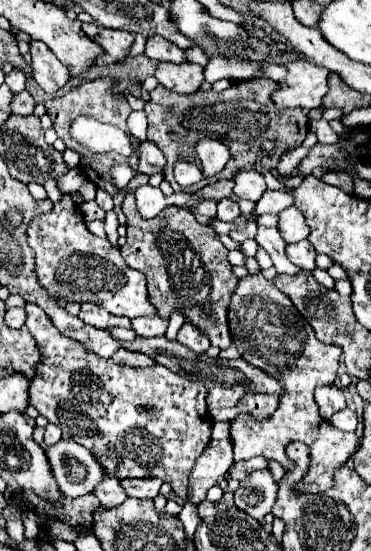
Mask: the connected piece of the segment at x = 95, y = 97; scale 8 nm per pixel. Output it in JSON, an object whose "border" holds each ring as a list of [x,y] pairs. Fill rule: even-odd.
{"border":[[[94,79],[94,81],[86,81],[74,89],[70,89],[68,93],[64,93],[62,97],[54,97],[50,101],[46,101],[46,109],[48,109],[48,115],[52,117],[52,123],[54,123],[54,129],[58,133],[60,139],[66,141],[66,145],[70,147],[70,133],[68,133],[68,125],[72,125],[72,121],[80,115],[90,115],[98,121],[106,121],[110,125],[116,125],[116,127],[126,127],[126,119],[132,111],[132,107],[128,105],[126,99],[114,99],[112,97],[112,79]]]}

